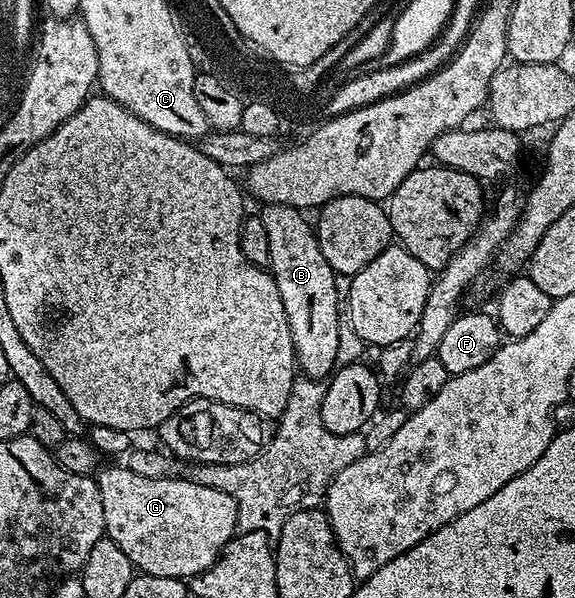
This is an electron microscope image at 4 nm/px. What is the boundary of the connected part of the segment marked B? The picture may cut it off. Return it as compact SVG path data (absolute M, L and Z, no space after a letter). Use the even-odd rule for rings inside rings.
M271 203L261 208L264 230L268 232L268 268L276 281L276 289L280 289L280 297L284 301L284 313L288 313L288 329L292 333L294 346L294 362L297 370L309 379L325 380L339 366L336 361L336 349L340 345L339 324L340 295L338 299L338 283L336 272L328 261L324 261L324 253L320 253L320 245L315 228L305 219L303 212L297 207L276 205Z

